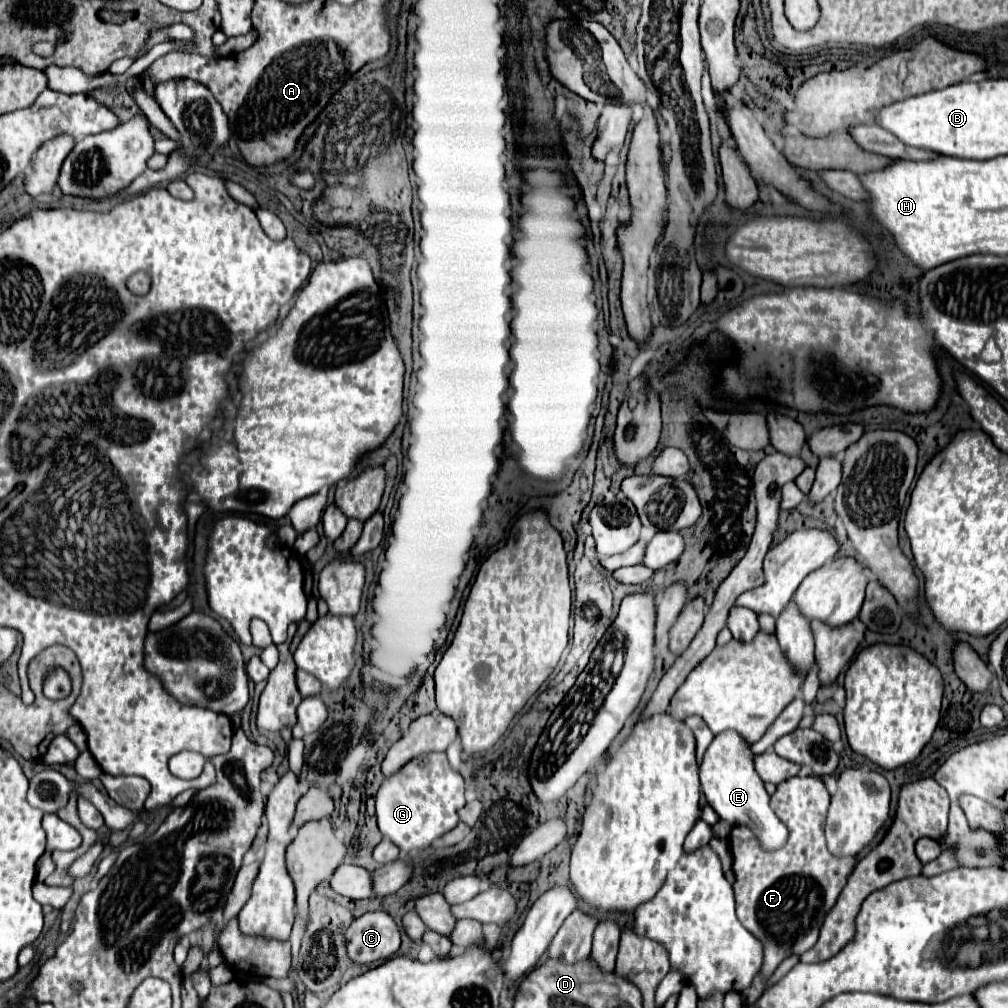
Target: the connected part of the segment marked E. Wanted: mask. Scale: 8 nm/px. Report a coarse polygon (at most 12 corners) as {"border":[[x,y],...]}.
{"border":[[725,730],[709,744],[701,790],[729,824],[769,850],[787,828],[769,808],[747,740]]}

